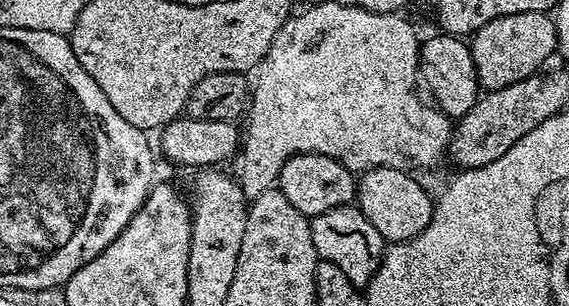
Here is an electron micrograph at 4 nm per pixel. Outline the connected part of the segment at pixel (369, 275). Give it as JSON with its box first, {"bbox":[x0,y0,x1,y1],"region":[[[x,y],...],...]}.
{"bbox":[309,204,387,287],"region":[[[356,204],[335,207],[312,218],[309,226],[311,239],[315,243],[315,251],[320,260],[335,263],[335,267],[339,267],[339,271],[343,271],[343,275],[347,275],[353,285],[364,287],[369,284],[383,259],[387,242],[383,235],[379,235],[379,231],[375,231],[375,227],[371,227],[367,215],[363,215]]]}

